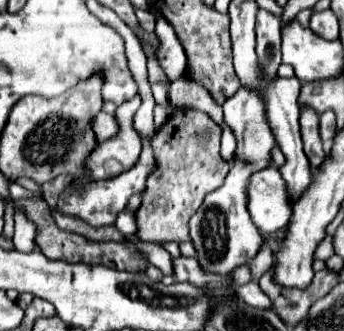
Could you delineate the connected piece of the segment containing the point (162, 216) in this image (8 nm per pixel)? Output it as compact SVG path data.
M176 107L166 123L154 133L152 149L156 165L146 179L142 205L136 211L136 237L146 243L164 245L168 241L190 241L188 221L202 205L204 197L224 183L230 163L220 157L222 127L208 113L196 107Z

